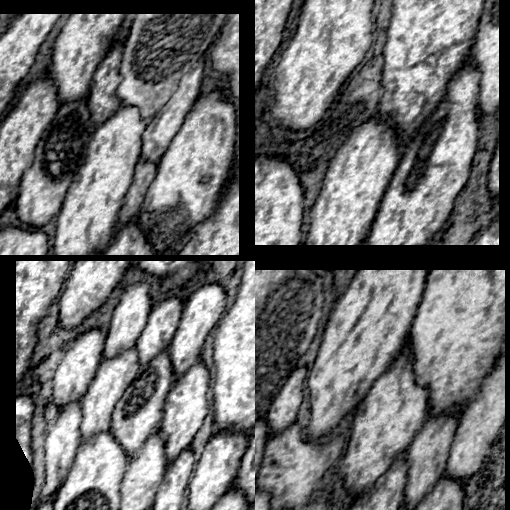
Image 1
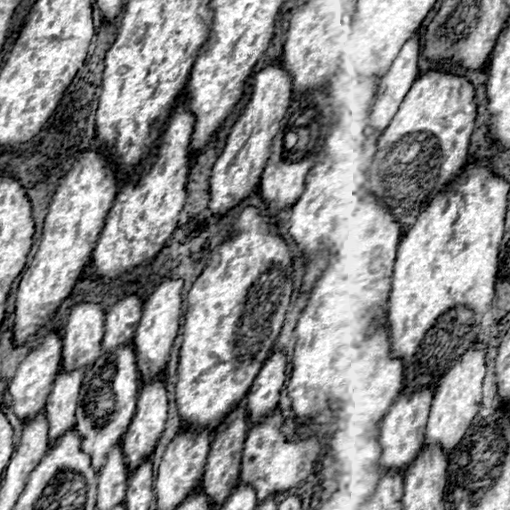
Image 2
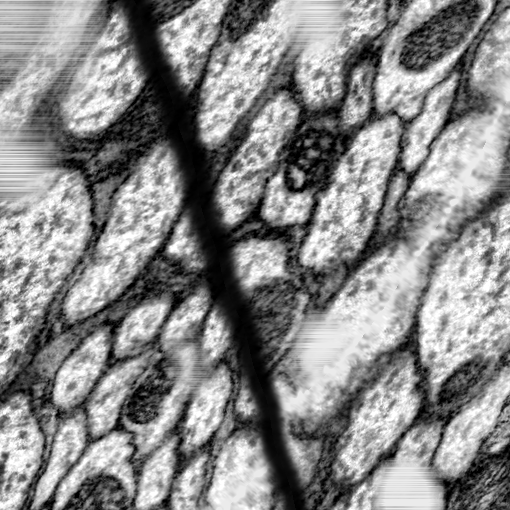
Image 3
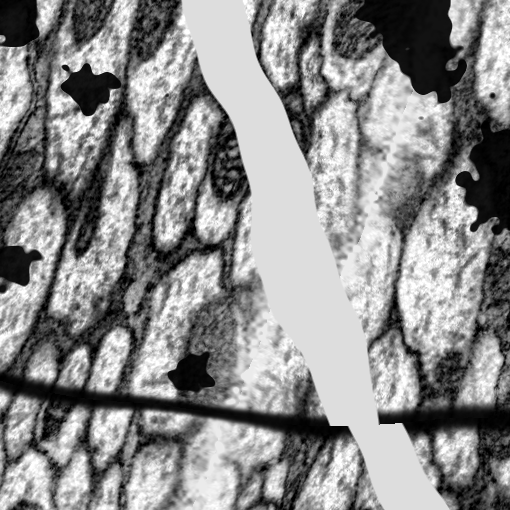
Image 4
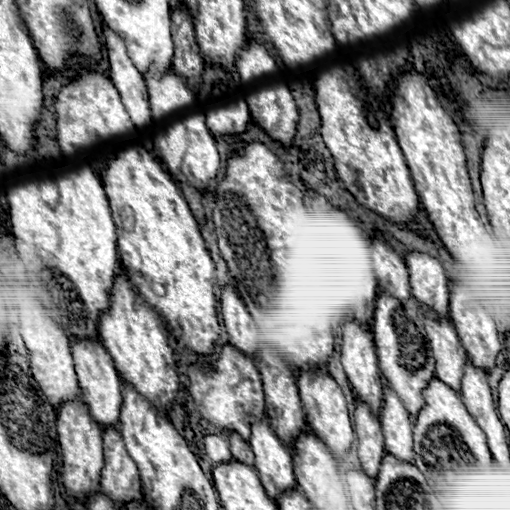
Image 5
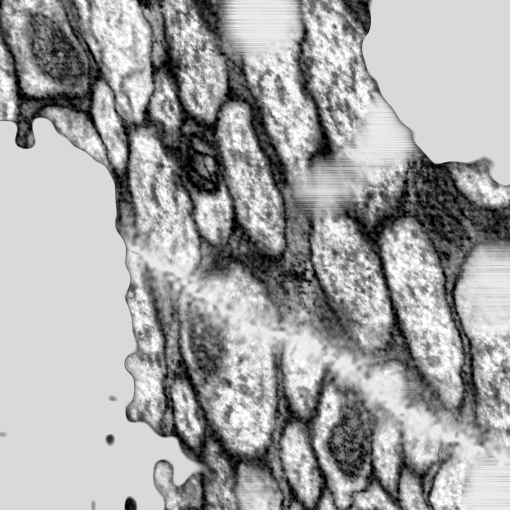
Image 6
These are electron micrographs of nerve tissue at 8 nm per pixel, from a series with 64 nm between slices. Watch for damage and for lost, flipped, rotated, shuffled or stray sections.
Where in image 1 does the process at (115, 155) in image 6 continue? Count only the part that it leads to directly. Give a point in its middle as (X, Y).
(157, 138)

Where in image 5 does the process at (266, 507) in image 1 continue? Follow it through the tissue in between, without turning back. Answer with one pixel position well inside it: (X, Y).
(273, 462)

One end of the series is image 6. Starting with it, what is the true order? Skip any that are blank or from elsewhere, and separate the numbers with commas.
6, 2, 5, 3, 4, 1

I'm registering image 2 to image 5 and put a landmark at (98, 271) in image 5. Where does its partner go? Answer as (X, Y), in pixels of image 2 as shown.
(407, 312)

